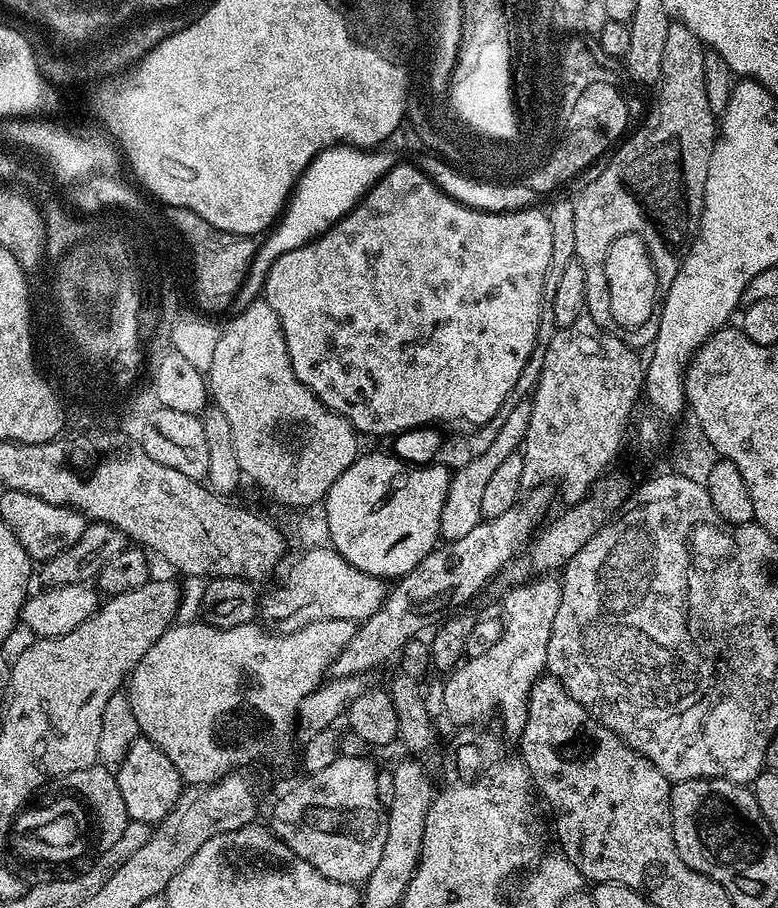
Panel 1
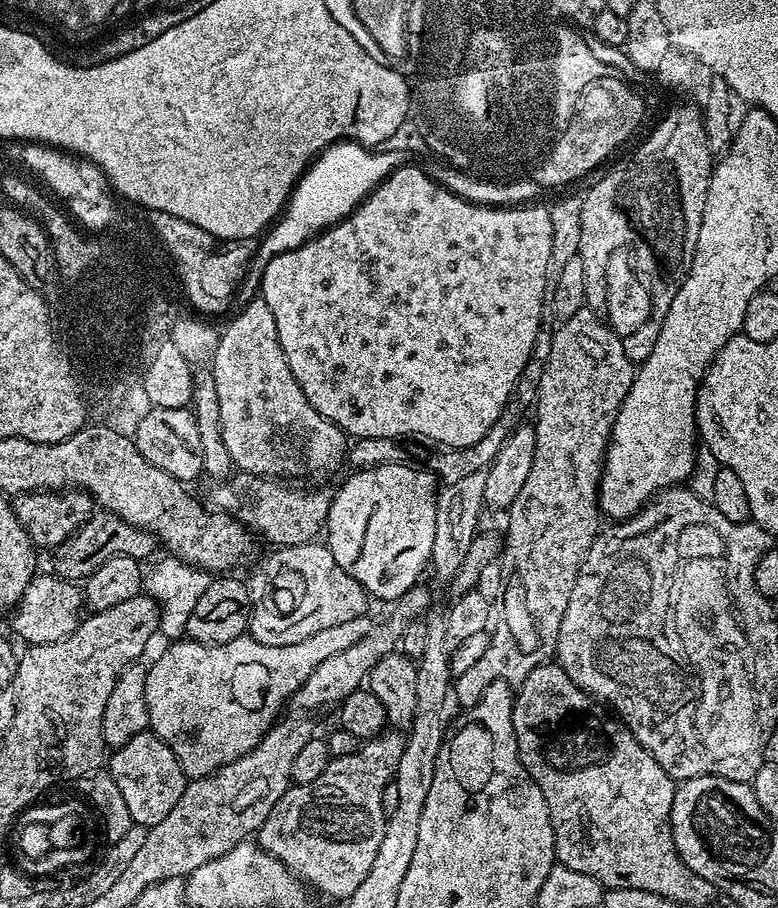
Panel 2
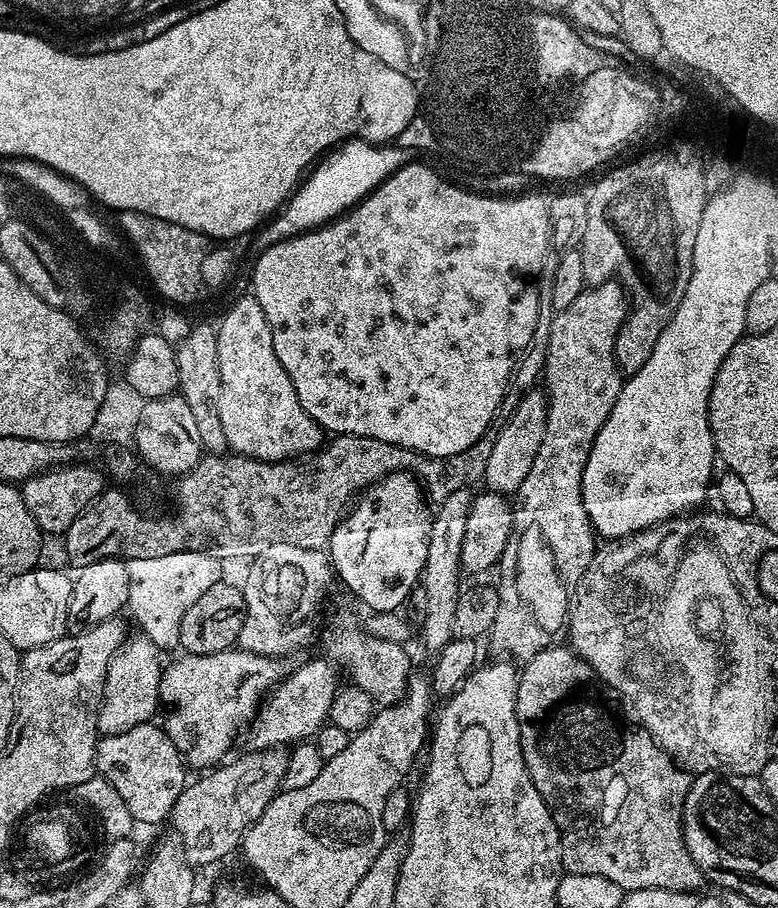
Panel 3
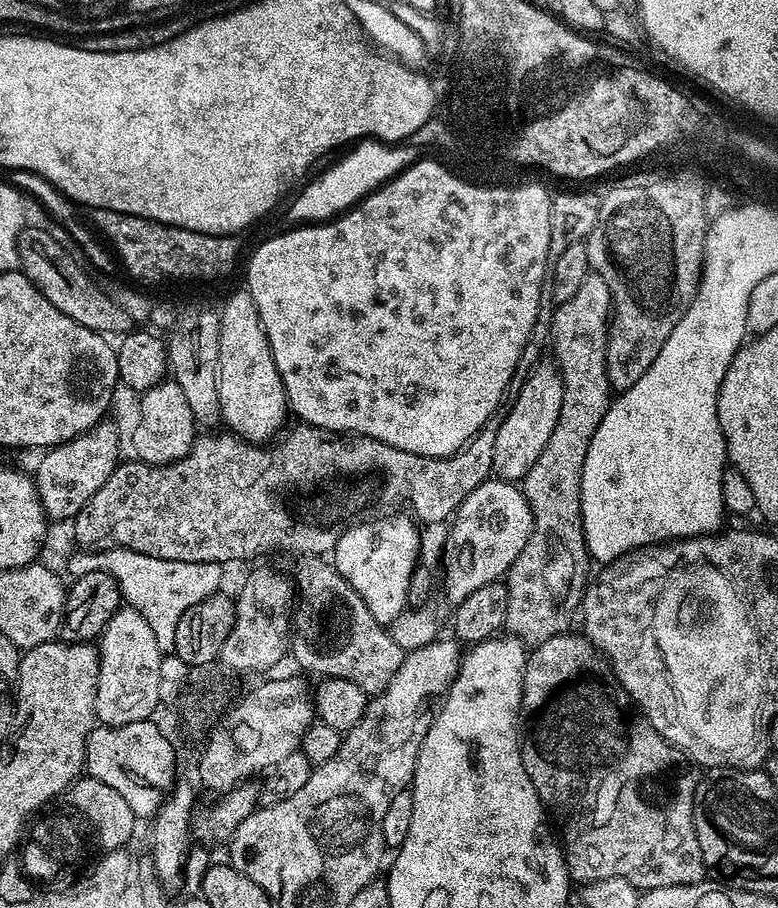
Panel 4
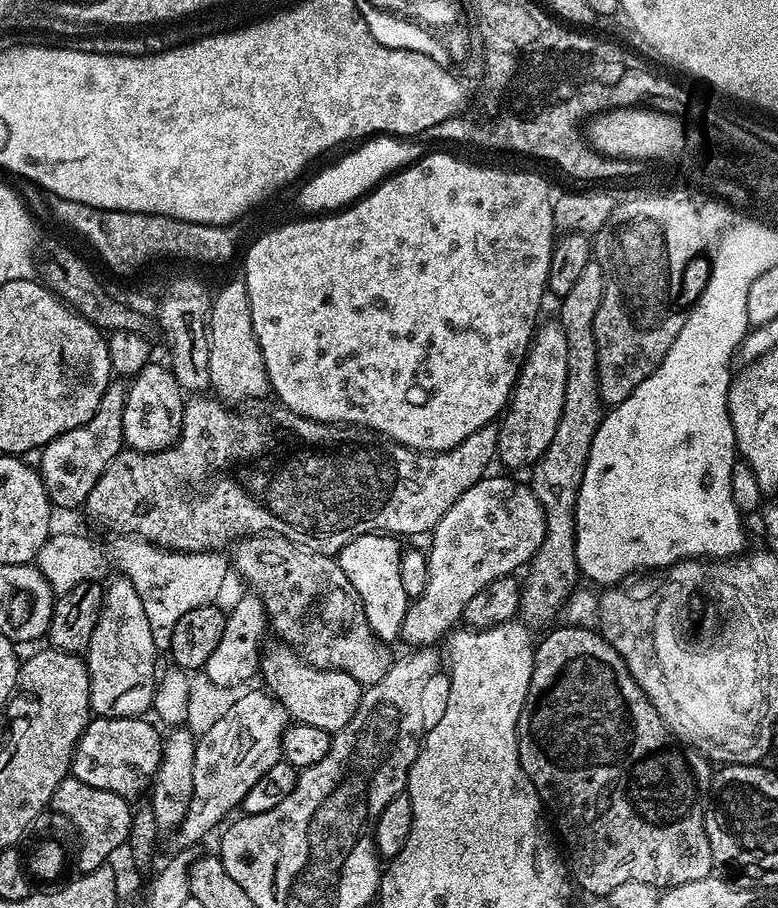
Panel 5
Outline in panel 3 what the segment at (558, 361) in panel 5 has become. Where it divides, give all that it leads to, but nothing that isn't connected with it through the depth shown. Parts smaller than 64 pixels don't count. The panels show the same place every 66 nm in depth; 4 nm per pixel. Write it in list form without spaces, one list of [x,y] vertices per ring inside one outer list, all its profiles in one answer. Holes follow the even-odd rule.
[[[543,391],[527,392],[518,402],[518,410],[510,414],[510,418],[499,426],[500,433],[491,437],[494,450],[486,462],[486,474],[482,484],[489,492],[500,493],[505,498],[511,497],[522,486],[526,474],[530,474],[530,466],[534,466],[534,454],[538,454],[538,446],[542,446],[542,434],[546,434],[546,414],[548,413],[548,397]]]

